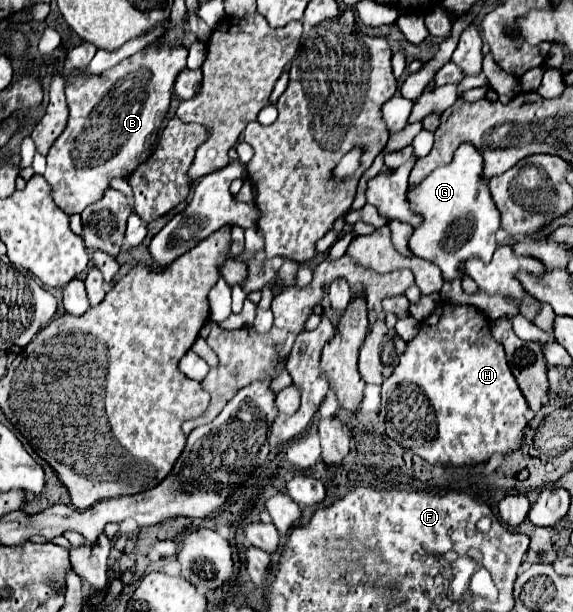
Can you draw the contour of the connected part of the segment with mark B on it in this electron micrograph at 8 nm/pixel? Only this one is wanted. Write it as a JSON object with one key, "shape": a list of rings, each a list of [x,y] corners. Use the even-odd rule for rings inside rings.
{"shape":[[[80,44],[72,50],[68,50],[64,58],[64,70],[62,78],[66,80],[66,102],[70,108],[68,124],[64,132],[56,138],[48,152],[48,166],[44,172],[44,180],[50,184],[52,200],[54,204],[64,210],[66,214],[80,214],[88,204],[98,200],[102,192],[108,188],[108,180],[112,178],[126,178],[132,174],[140,164],[144,164],[150,158],[150,148],[158,138],[160,124],[168,112],[170,106],[170,94],[174,80],[182,68],[186,68],[186,48],[184,46],[172,46],[172,44],[150,44],[142,52],[122,60],[114,68],[104,70],[102,74],[88,76],[84,68],[88,68],[92,56],[96,54],[94,44]]]}

